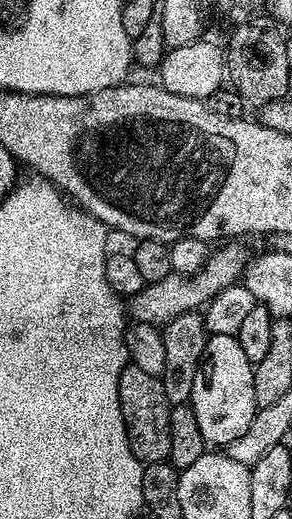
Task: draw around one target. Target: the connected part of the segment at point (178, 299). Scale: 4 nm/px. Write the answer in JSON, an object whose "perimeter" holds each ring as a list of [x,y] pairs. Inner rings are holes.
{"perimeter":[[[230,241],[219,246],[222,247],[219,251],[218,249],[211,250],[206,263],[189,277],[179,277],[172,273],[167,279],[147,283],[143,291],[129,296],[129,318],[136,323],[165,325],[184,313],[205,308],[211,299],[216,298],[224,289],[235,286],[243,278],[243,272],[248,264],[248,256],[246,257],[245,249],[238,243],[241,242]]]}

